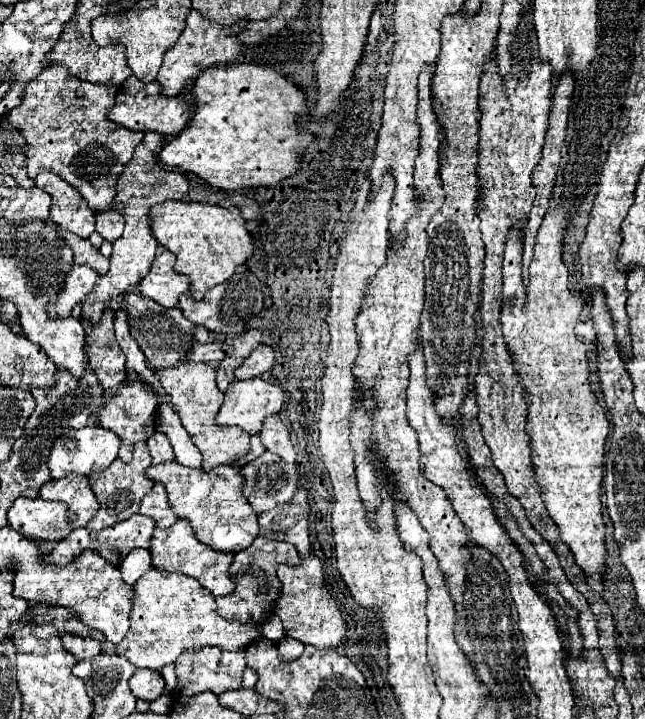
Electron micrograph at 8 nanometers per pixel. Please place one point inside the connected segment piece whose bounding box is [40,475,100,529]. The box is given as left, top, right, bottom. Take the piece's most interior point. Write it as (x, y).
(75, 490)

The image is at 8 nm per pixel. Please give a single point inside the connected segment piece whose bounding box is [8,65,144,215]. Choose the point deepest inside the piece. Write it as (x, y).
(65, 121)

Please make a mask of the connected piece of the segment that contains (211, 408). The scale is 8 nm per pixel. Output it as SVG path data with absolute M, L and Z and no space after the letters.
M178 363L156 371L158 381L170 397L184 429L188 431L192 443L202 453L202 469L210 471L218 465L232 465L250 451L250 437L240 427L220 427L216 423L216 411L224 403L224 393L216 385L216 369L208 363Z

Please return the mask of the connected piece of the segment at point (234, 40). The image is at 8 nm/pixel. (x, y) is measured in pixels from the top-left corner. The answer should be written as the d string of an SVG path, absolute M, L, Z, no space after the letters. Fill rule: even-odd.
M190 9L188 19L186 19L186 29L180 35L180 39L176 41L174 47L170 47L164 55L162 67L158 71L156 81L160 81L162 85L162 93L168 97L176 97L182 93L182 89L196 81L198 75L202 75L202 71L206 71L208 67L216 67L216 65L226 65L234 59L238 59L242 55L242 43L238 39L238 35L246 29L248 19L240 19L236 23L230 25L222 25L222 23L210 23L208 17L200 15L200 11Z

